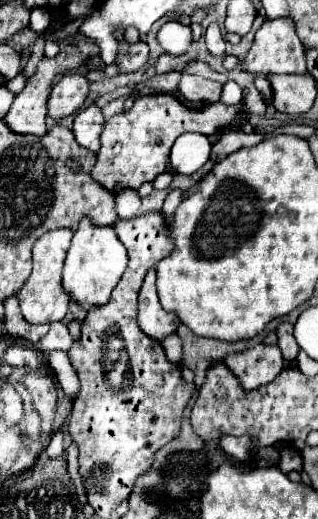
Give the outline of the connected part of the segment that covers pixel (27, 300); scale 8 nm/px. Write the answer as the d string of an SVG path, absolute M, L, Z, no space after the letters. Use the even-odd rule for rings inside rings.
M55 229L55 231L49 231L47 235L43 235L33 245L33 273L27 279L27 283L23 285L23 289L17 293L23 317L29 323L61 321L67 313L67 307L71 303L71 295L67 295L67 291L63 291L61 269L63 269L63 261L65 261L71 237L73 237L71 229Z

